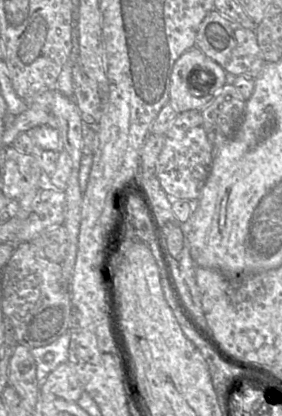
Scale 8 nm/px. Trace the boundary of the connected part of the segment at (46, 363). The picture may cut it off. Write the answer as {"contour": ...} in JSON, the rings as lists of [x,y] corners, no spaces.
{"contour":[[[70,327],[66,333],[53,343],[29,349],[36,362],[36,378],[40,383],[60,364],[67,362],[69,345]]]}

